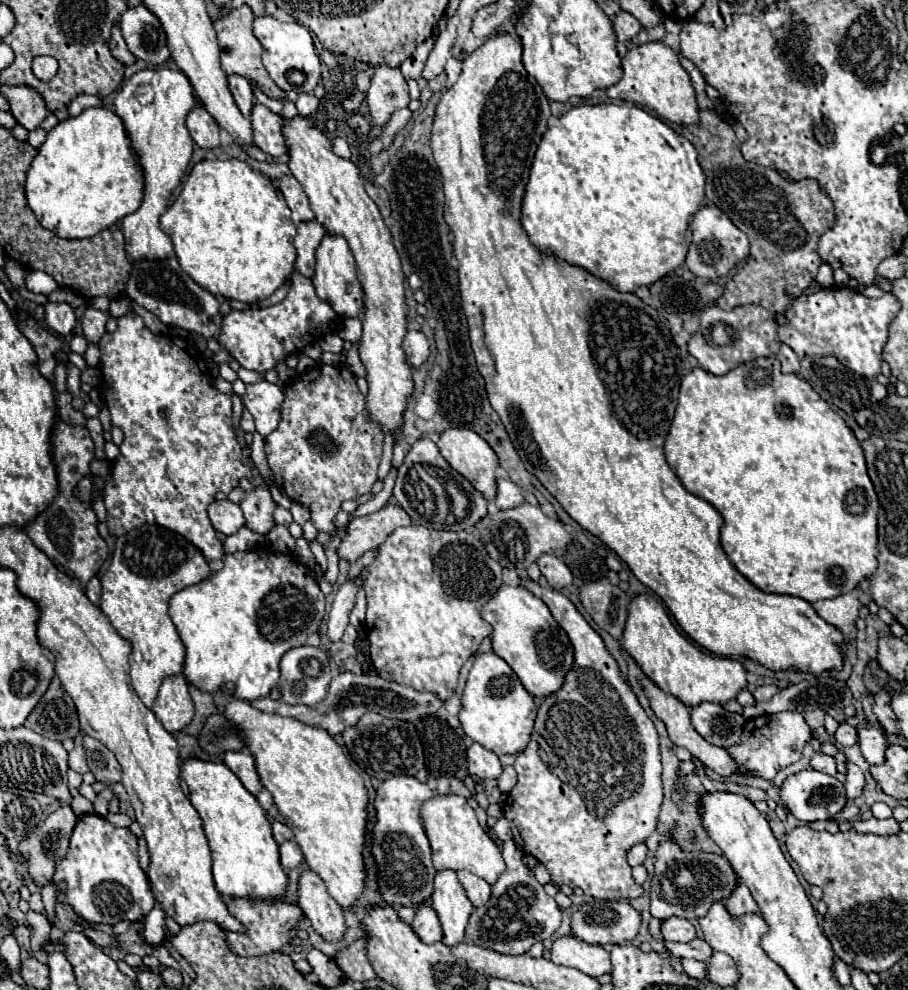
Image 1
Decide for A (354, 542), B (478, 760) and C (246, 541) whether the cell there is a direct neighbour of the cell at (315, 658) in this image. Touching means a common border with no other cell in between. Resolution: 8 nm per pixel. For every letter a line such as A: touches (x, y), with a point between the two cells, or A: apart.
A: apart
B: apart
C: apart

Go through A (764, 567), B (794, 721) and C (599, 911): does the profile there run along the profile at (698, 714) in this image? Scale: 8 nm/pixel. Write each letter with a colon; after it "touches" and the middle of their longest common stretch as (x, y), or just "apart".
A: apart
B: touches (740, 736)
C: apart

